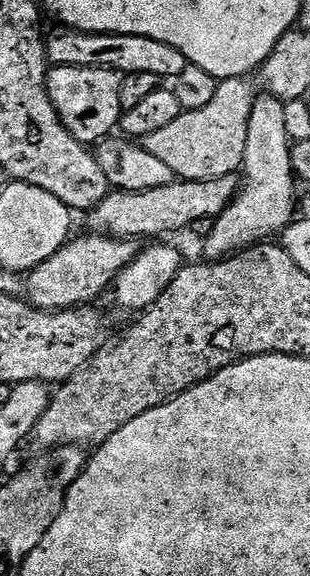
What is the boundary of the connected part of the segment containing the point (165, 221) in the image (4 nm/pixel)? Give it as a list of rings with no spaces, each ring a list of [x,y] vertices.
[[[238,174],[217,177],[209,181],[193,181],[179,179],[169,185],[161,185],[161,189],[148,191],[112,190],[89,213],[90,230],[97,235],[108,235],[114,239],[130,239],[132,241],[155,241],[158,235],[175,235],[194,223],[206,224],[218,219],[219,214],[231,204],[231,200],[239,194],[241,179]]]

